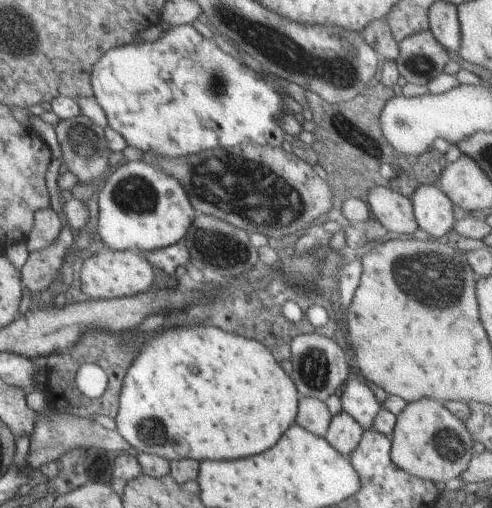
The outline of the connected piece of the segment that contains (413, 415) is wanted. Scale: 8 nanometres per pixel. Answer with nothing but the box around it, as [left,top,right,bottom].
[390,398,473,484]

